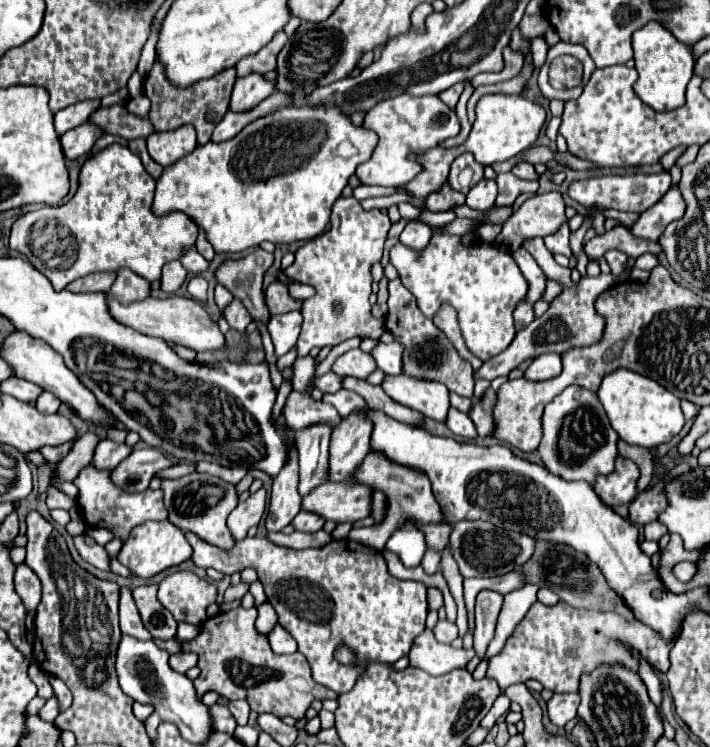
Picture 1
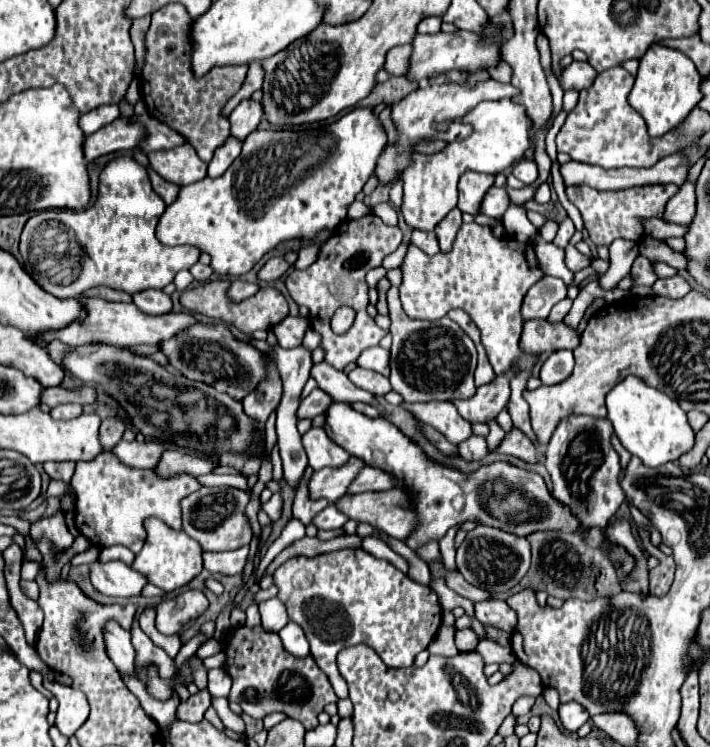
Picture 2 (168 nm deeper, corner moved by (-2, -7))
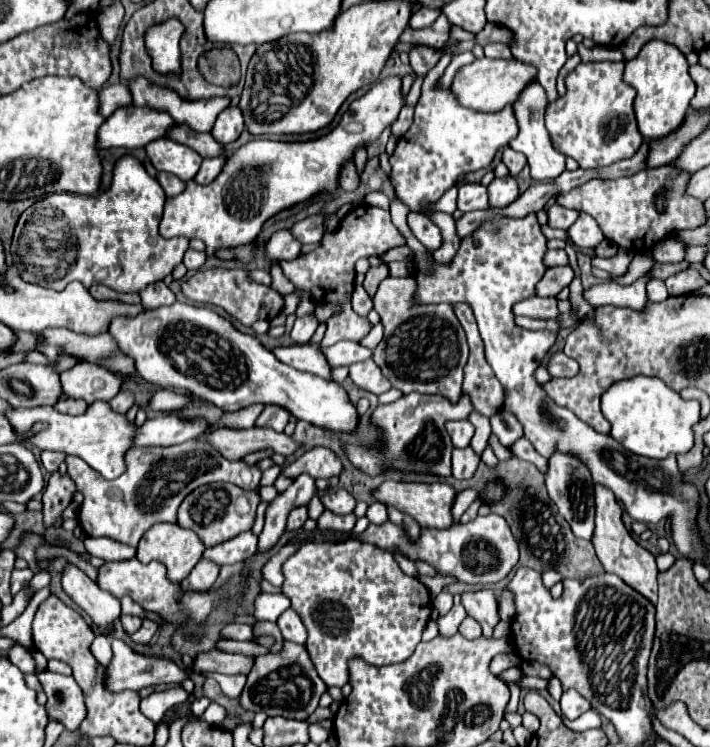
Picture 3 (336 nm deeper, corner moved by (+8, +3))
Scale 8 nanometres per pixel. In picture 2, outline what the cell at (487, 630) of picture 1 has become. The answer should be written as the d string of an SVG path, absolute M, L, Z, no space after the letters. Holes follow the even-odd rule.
M502 599L480 601L480 603L474 605L474 609L476 609L476 619L480 623L488 623L488 625L492 625L496 629L510 631L510 633L516 627L516 613Z

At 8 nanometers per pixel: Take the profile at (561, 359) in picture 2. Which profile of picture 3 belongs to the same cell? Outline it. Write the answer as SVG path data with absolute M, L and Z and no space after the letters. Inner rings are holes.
M556 353L548 363L548 371L552 377L574 377L578 373L578 363L564 353Z

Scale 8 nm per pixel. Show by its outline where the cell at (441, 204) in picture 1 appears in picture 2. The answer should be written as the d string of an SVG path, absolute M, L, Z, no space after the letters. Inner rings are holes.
M452 209L442 219L442 223L438 223L438 227L434 227L434 233L436 233L438 241L440 241L440 249L442 251L450 251L454 235L456 235L456 231L458 231L460 225L462 225L462 211L460 209Z

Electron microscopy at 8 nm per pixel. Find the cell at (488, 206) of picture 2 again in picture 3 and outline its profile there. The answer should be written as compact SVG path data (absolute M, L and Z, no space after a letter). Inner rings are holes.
M512 175L506 177L496 177L488 185L488 195L490 195L490 205L492 207L506 207L508 203L516 201L520 195L520 187Z

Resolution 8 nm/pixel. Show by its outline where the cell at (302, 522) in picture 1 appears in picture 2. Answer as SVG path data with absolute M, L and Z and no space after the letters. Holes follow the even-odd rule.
M328 505L324 511L314 515L312 525L318 529L340 529L348 521L346 515L342 515L334 505Z

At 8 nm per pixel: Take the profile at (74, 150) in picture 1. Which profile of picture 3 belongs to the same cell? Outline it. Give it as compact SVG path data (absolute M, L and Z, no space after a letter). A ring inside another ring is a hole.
M136 105L116 109L116 113L112 113L100 127L98 147L100 149L146 147L148 143L166 137L174 125L176 121L164 111Z

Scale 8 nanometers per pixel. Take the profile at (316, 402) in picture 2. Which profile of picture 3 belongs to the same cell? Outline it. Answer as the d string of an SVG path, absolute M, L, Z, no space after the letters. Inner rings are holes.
M266 405L260 413L260 417L256 419L256 427L270 427L270 429L282 433L288 419L290 419L290 415L286 409L276 407L276 405Z

